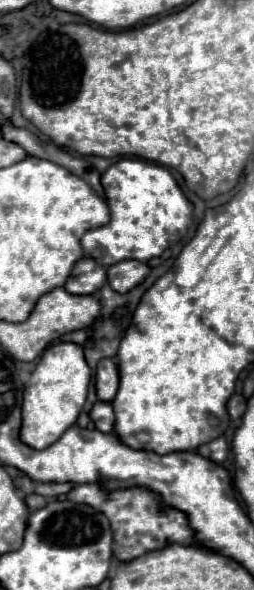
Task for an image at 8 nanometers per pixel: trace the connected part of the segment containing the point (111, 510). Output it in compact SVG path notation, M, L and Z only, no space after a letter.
M80 484L72 488L68 498L70 502L82 502L106 514L114 530L114 552L120 560L134 560L150 550L164 548L172 542L192 544L194 532L190 530L186 516L178 510L160 508L160 496L150 490L126 488L126 490L116 490L116 492L104 492L96 484Z

